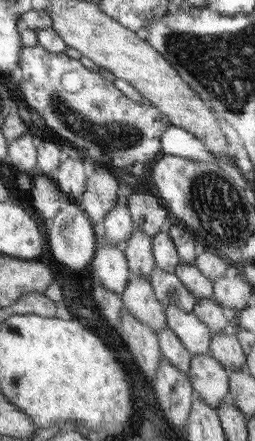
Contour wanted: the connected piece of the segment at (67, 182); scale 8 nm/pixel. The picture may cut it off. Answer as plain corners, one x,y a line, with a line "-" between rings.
67,158
61,166
51,172
50,179
75,204
79,204
87,185
87,177
83,172
83,164

